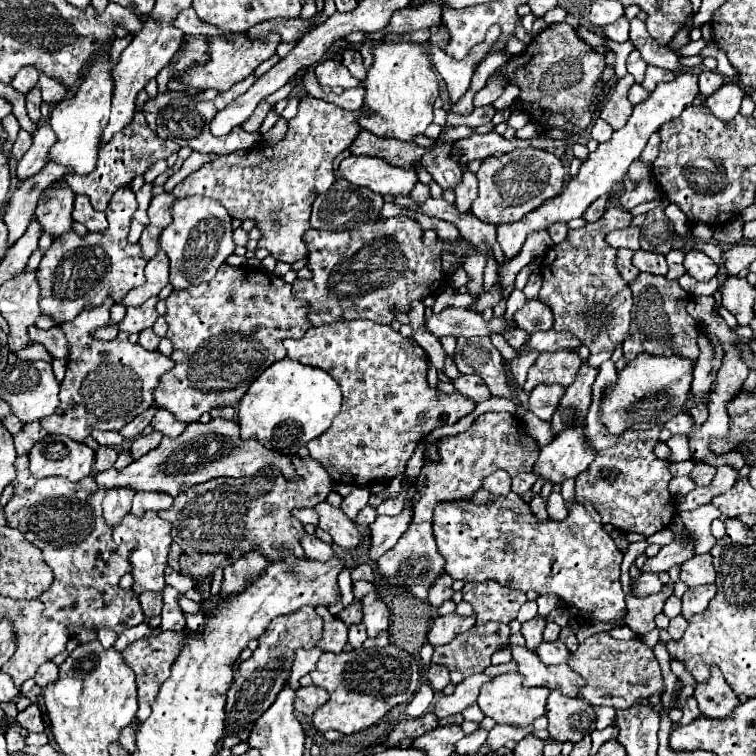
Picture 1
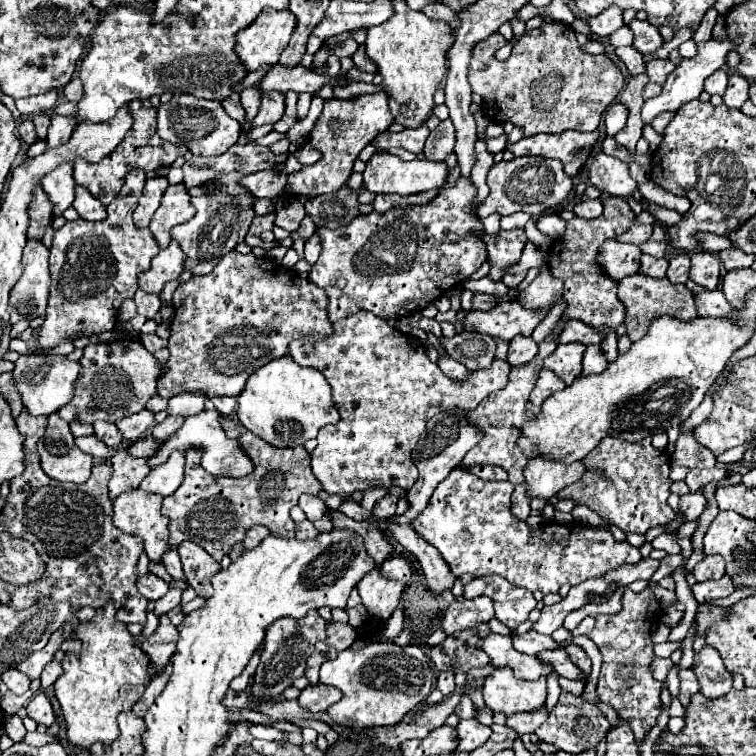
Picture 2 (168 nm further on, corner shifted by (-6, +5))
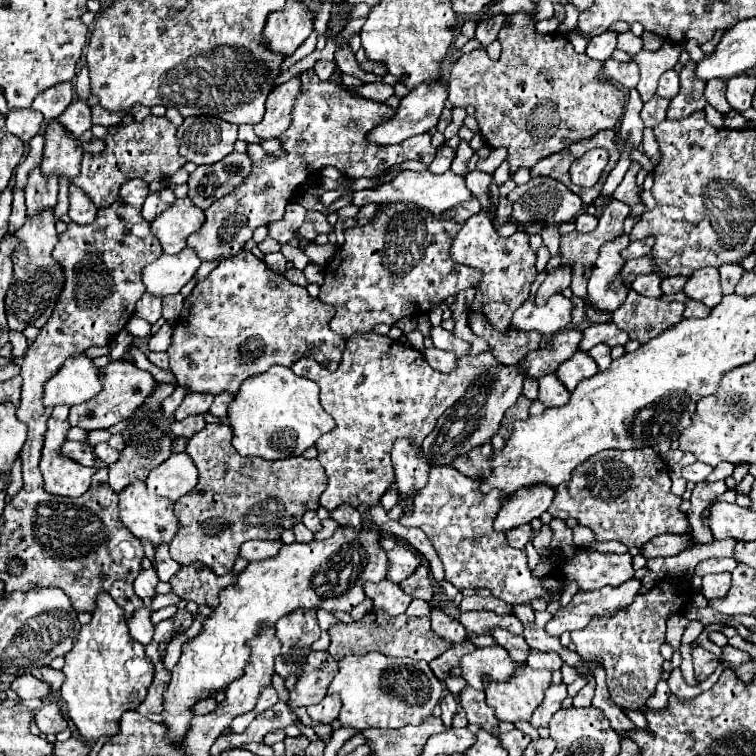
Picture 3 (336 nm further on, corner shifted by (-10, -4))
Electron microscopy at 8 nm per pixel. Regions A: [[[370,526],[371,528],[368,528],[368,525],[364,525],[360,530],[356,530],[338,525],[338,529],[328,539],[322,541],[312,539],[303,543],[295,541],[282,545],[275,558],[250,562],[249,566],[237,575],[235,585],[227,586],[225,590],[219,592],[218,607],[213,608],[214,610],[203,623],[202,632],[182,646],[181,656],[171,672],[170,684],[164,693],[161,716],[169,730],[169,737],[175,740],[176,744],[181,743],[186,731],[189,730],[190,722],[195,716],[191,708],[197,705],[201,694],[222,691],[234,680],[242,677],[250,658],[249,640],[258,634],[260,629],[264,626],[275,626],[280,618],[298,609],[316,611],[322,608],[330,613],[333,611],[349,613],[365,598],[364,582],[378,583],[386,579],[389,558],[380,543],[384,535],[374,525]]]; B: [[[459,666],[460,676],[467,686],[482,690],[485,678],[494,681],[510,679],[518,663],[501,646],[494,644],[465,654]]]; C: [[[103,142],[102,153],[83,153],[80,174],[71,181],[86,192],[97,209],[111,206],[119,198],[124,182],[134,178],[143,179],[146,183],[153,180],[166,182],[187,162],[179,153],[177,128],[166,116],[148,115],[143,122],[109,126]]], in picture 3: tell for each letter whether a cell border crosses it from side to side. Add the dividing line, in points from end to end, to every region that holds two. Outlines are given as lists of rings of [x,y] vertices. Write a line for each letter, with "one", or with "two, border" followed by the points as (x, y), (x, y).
A: one
B: one
C: one

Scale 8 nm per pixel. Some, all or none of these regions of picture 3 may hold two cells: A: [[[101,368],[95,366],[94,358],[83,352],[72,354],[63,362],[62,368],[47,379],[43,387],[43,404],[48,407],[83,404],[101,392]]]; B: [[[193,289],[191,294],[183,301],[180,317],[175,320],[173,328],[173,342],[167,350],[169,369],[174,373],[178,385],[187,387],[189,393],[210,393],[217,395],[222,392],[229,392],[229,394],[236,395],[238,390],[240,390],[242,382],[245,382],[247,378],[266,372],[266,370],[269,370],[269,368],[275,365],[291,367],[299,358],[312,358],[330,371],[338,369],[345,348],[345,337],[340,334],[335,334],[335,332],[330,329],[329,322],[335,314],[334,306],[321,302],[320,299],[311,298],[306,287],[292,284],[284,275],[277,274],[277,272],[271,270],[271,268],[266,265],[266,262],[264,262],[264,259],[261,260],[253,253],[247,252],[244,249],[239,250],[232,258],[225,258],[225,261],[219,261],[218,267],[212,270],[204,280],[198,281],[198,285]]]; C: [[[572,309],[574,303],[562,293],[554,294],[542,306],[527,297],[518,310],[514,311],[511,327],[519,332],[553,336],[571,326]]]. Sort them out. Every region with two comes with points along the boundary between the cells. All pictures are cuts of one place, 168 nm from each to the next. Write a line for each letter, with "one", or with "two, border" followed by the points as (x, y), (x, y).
A: one
B: one
C: one

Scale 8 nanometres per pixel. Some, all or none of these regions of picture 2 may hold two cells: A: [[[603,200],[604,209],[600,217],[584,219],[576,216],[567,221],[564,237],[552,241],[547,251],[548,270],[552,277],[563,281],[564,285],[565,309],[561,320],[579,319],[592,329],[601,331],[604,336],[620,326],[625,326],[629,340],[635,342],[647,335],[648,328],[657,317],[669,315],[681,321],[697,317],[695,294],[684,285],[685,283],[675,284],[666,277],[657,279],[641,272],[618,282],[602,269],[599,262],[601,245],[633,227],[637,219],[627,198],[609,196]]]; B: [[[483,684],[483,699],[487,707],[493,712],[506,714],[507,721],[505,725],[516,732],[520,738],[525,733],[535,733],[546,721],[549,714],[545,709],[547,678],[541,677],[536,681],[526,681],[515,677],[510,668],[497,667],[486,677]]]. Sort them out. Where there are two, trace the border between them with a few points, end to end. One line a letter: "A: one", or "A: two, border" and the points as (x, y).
A: two, border (619, 282), (616, 294), (625, 306), (625, 325)
B: two, border (544, 706), (542, 705), (535, 710), (516, 712), (507, 717)

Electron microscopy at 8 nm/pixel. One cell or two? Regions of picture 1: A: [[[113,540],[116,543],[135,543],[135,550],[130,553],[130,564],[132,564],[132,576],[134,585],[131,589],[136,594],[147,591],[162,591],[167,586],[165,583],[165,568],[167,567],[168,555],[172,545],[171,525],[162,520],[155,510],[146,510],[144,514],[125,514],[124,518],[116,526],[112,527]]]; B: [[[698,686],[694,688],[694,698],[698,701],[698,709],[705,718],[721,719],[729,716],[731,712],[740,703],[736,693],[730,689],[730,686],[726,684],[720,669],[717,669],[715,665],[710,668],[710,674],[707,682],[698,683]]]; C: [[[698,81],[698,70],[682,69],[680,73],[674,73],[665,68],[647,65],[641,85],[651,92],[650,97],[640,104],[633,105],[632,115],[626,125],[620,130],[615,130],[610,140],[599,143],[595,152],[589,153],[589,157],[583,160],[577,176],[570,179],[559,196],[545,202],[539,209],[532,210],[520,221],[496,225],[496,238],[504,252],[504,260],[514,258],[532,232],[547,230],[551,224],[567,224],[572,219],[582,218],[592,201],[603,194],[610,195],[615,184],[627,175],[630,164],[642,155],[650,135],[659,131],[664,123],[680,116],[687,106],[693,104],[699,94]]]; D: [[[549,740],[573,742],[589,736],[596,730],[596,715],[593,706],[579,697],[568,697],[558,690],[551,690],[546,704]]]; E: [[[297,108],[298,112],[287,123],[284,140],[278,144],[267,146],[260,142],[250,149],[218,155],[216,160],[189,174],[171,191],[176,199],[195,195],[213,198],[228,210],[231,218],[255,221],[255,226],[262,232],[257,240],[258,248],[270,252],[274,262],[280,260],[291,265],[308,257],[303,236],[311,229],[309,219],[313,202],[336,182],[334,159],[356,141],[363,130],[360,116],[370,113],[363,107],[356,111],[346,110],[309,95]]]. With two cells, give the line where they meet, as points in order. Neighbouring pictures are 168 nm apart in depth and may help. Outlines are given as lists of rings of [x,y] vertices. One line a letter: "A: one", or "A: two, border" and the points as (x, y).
A: one
B: one
C: two, border (676, 73), (670, 81), (660, 81), (652, 92)
D: one
E: one

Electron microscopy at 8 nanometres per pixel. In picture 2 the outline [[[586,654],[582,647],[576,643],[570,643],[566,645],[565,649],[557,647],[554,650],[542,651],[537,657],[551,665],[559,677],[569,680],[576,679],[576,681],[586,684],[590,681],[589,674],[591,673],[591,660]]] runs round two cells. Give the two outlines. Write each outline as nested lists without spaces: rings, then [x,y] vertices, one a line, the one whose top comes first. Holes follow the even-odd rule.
[[[570,643],[566,645],[565,651],[570,660],[574,662],[579,669],[584,670],[587,674],[591,673],[591,660],[582,647],[579,647],[576,643]]]
[[[557,647],[554,650],[542,651],[537,656],[539,660],[545,661],[546,664],[551,665],[554,668],[554,672],[558,674],[559,677],[566,679],[573,679],[576,681],[582,681],[582,683],[588,683],[590,681],[590,675],[584,670],[579,669],[574,662],[570,660],[565,649],[562,647]]]

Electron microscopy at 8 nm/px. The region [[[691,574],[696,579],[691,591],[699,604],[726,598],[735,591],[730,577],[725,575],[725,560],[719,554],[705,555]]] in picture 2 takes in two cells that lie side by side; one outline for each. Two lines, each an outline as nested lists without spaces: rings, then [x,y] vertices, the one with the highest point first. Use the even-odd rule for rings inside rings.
[[[719,554],[705,555],[692,573],[696,582],[705,582],[708,580],[718,580],[725,574],[725,560]]]
[[[724,574],[718,580],[696,582],[692,586],[691,591],[696,602],[699,604],[707,604],[707,601],[728,597],[735,591],[735,587],[733,587],[733,582],[730,580],[730,577]]]

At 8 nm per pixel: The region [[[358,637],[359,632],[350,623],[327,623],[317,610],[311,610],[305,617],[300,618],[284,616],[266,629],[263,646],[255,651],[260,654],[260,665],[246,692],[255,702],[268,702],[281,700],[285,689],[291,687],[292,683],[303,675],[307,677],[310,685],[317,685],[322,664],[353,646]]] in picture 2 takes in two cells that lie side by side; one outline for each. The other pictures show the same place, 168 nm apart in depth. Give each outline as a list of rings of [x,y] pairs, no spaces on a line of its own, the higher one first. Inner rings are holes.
[[[311,610],[305,617],[300,618],[284,616],[269,625],[265,632],[263,646],[255,651],[260,654],[260,665],[246,688],[251,699],[255,702],[281,700],[285,689],[305,675],[307,658],[315,650],[315,645],[327,638],[326,627],[327,621],[318,614],[317,610]]]
[[[338,621],[327,623],[326,634],[326,640],[319,641],[315,645],[315,650],[306,660],[305,676],[310,685],[318,684],[319,669],[325,661],[336,658],[338,653],[353,646],[356,638],[359,637],[356,627],[350,623],[339,623]]]

